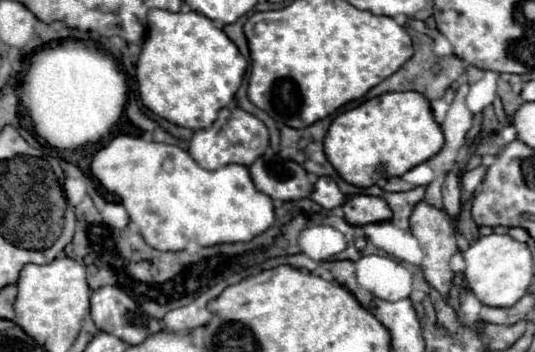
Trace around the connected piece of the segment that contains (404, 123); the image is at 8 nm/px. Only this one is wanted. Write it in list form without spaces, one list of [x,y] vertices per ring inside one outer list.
[[[383,93],[341,113],[325,137],[325,155],[337,173],[355,187],[371,187],[379,179],[401,177],[443,147],[443,133],[433,119],[431,103],[423,93]]]

